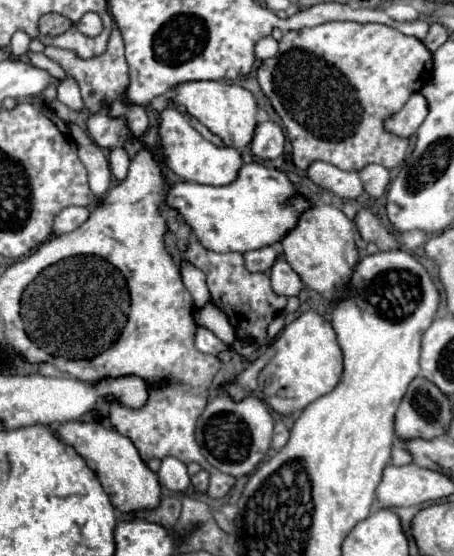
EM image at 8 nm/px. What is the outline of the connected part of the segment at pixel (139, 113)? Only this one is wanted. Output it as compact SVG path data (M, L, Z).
M118 30L112 32L112 36L108 40L106 52L100 54L100 56L94 56L94 58L80 58L76 52L62 50L62 48L56 48L56 46L48 46L44 50L44 54L50 60L54 60L56 64L60 64L66 74L70 74L70 76L74 76L78 80L80 90L82 90L82 98L84 98L84 106L90 112L98 112L102 108L102 102L108 100L112 116L126 116L128 118L128 126L130 126L134 138L138 138L138 136L144 134L144 130L148 128L148 116L146 116L144 108L126 102L128 64L126 64L126 58L124 58L124 42L122 42L122 36L120 36Z

